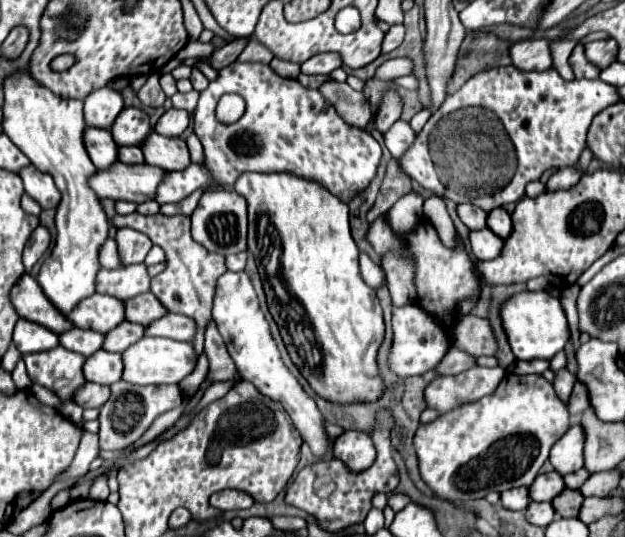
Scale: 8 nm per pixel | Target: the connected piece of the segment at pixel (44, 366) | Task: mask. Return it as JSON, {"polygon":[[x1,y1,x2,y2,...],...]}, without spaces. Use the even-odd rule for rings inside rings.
{"polygon":[[56,347,56,349,50,349,50,351,42,351,42,353,30,353,30,355,24,355,22,359,26,363,30,381,54,391,60,399,60,409,58,411,68,421,80,425,84,409,74,401,74,393,76,393,76,389,80,389,80,385,86,385,86,377,82,373,82,367,84,367,86,359,80,357,80,353,72,353,70,349,64,349,64,347]]}

